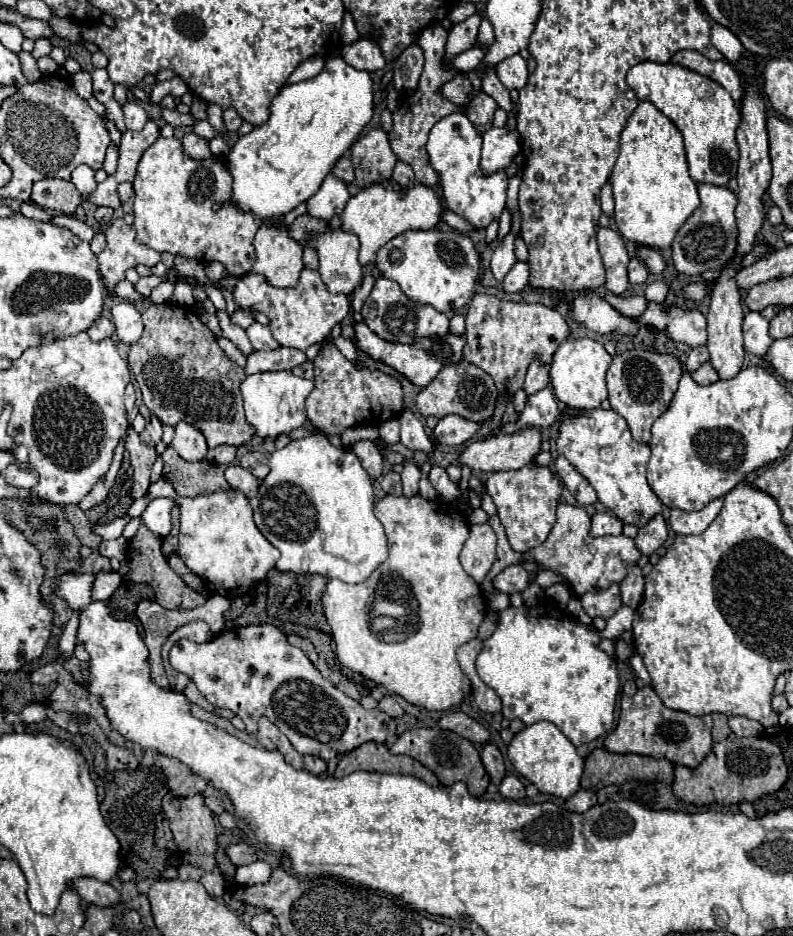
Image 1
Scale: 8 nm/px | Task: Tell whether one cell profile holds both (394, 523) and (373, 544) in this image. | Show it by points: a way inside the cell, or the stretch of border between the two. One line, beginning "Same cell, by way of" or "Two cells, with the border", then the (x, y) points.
Two cells, with the border (327, 579), (339, 579), (339, 581), (344, 581), (348, 584), (362, 583), (387, 559), (388, 543), (384, 527), (374, 514), (374, 504), (376, 502)

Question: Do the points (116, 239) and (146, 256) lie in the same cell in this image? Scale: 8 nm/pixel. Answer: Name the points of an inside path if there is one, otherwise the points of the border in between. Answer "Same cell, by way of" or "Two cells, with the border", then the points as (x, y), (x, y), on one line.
Same cell, by way of (129, 246)

